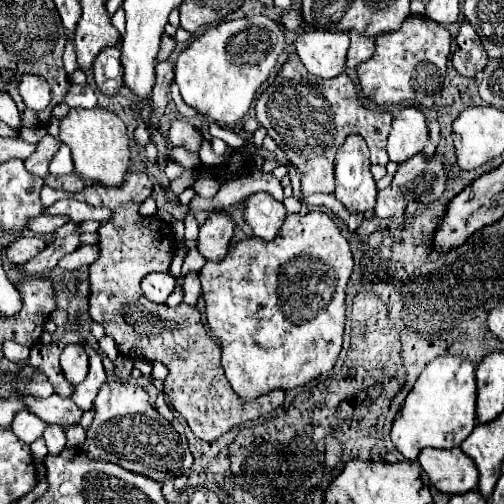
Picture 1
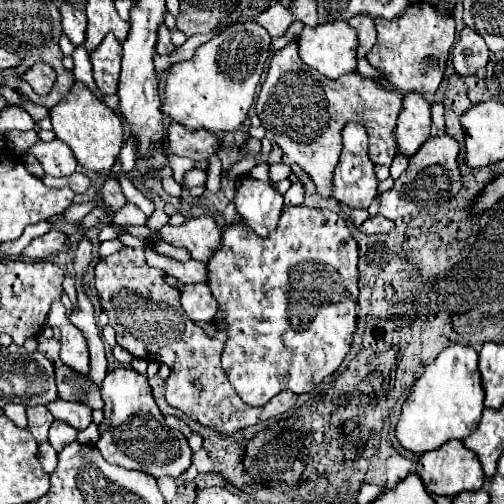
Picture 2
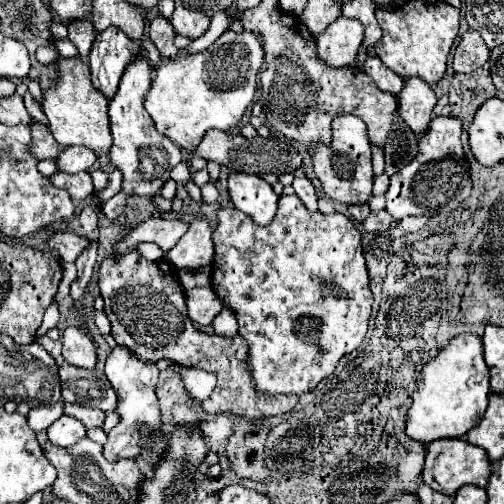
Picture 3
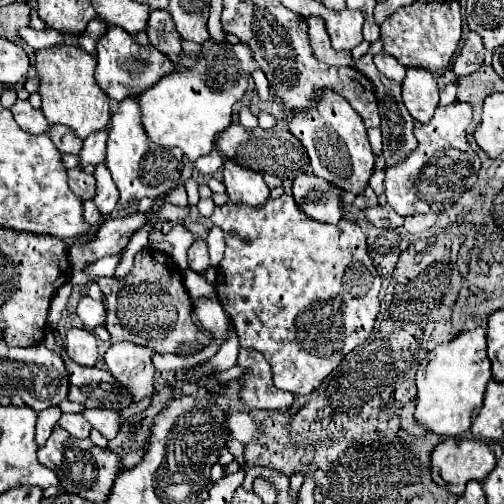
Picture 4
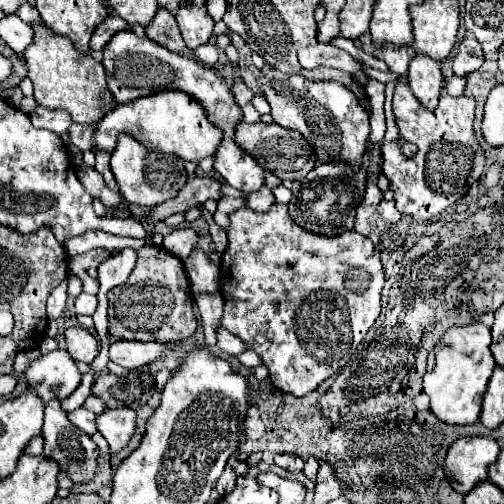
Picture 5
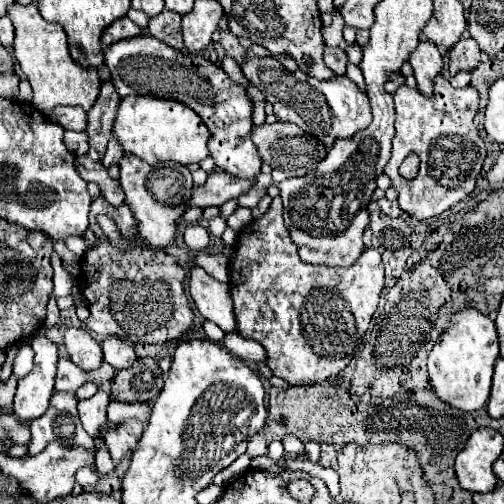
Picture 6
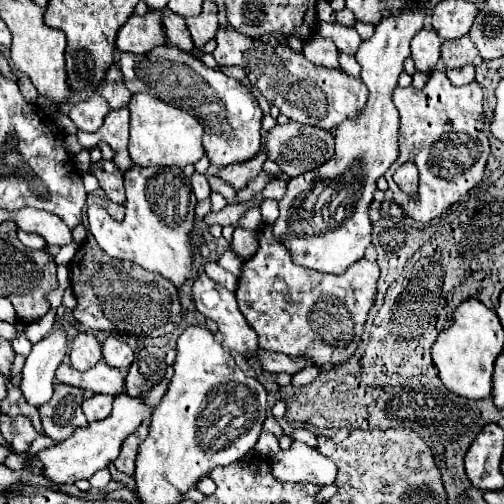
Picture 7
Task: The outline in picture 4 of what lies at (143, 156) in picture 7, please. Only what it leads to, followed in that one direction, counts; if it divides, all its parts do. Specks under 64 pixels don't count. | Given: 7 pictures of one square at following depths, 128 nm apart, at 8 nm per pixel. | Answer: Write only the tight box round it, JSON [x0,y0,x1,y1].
[78,42,254,168]

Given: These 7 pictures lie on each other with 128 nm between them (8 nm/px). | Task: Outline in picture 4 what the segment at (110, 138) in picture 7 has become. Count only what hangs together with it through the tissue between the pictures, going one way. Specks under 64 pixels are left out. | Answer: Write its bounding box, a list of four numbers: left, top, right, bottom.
[92,164,118,214]

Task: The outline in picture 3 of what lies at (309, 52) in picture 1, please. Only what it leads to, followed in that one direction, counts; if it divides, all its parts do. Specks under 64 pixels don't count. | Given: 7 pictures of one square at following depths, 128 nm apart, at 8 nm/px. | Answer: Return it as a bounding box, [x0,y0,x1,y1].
[316,16,362,68]

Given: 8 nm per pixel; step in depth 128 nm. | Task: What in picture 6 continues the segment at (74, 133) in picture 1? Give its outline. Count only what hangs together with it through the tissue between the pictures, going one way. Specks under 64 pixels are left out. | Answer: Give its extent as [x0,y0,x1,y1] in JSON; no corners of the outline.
[8,4,102,114]

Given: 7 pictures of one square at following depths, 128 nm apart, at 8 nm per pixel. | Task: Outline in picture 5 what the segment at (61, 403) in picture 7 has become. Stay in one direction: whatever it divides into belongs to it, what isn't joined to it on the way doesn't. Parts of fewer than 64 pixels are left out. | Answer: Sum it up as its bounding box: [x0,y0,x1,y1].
[42,400,98,486]

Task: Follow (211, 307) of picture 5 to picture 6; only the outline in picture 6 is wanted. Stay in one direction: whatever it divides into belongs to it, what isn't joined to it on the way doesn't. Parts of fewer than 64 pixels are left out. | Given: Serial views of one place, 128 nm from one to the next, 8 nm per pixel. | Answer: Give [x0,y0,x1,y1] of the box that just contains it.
[203,320,224,342]

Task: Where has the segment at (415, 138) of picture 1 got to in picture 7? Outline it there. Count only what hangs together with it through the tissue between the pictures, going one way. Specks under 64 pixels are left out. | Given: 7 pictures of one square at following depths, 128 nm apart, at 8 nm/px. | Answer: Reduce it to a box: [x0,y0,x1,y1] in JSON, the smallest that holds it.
[412,30,442,74]

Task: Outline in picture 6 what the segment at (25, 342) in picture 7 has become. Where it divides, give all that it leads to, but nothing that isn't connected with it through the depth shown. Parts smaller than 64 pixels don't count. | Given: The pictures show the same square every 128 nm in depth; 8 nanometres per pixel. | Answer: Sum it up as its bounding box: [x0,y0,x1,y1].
[12,346,34,380]

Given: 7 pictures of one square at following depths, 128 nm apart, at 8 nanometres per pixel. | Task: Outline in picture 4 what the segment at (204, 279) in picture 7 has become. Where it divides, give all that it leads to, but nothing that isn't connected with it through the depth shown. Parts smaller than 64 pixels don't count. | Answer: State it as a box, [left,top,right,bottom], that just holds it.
[188,238,210,272]

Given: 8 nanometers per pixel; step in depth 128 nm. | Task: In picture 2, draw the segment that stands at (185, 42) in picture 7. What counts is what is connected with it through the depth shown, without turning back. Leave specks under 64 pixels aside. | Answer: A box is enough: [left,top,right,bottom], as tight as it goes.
[156,24,174,54]

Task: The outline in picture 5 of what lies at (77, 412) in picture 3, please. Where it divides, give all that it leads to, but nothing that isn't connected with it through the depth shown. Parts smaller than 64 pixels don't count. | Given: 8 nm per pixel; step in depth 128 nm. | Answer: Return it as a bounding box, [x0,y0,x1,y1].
[96,408,136,452]

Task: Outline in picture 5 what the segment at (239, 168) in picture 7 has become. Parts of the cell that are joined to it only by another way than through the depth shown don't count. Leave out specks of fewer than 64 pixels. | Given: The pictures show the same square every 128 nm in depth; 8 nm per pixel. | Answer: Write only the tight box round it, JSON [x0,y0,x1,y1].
[138,176,222,224]

